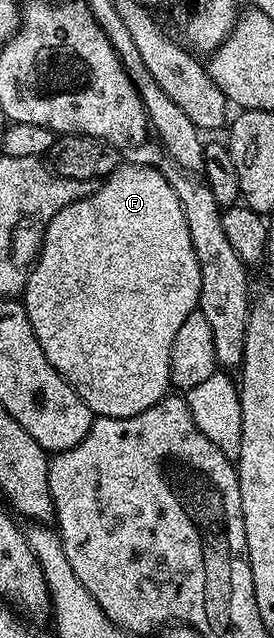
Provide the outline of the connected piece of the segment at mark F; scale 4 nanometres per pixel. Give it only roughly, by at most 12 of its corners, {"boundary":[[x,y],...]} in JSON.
{"boundary":[[152,165],[54,219],[22,304],[96,417],[169,392],[200,303]]}

